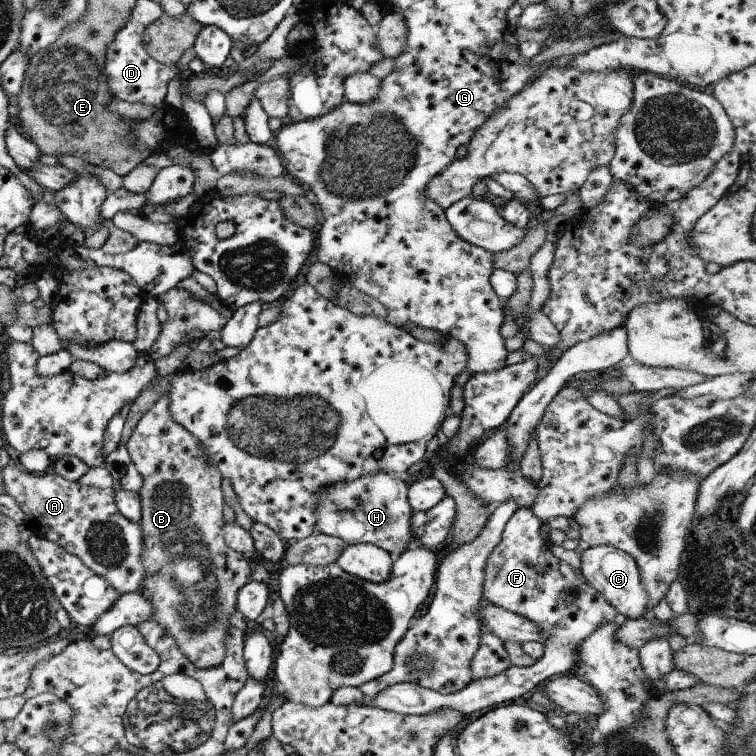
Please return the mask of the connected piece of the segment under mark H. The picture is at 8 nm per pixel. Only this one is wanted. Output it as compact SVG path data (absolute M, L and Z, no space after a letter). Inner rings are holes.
M385 471L366 475L352 482L339 482L323 487L317 503L316 532L340 537L349 545L372 543L383 548L395 561L414 536L411 518L414 513L407 492L408 481L398 479Z

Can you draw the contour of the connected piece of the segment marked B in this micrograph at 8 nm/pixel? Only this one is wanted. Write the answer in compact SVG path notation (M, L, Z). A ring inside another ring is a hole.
M163 395L144 413L125 446L143 478L138 494L145 580L138 593L151 602L151 618L177 642L191 663L198 669L217 667L225 657L225 636L232 626L231 616L237 611L238 591L250 582L252 570L249 558L232 550L223 537L224 478L215 468L215 462L203 453L199 440L170 416L168 395Z

